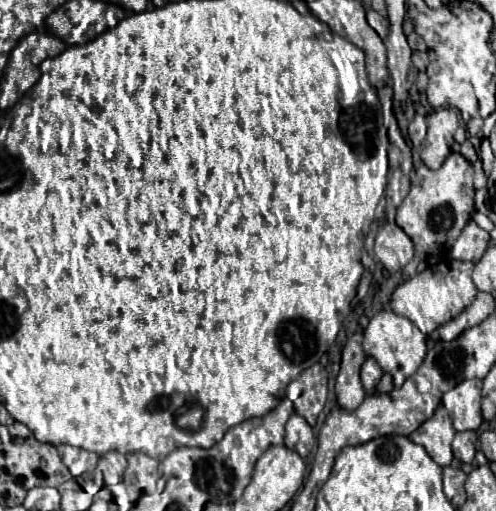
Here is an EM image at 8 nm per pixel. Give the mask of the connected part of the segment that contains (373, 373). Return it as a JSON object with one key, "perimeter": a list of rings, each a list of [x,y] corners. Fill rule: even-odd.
{"perimeter":[[[367,358],[365,364],[361,366],[361,382],[363,382],[363,388],[367,392],[373,392],[375,386],[377,386],[377,382],[381,380],[381,376],[383,376],[383,370],[377,366],[375,358]]]}

